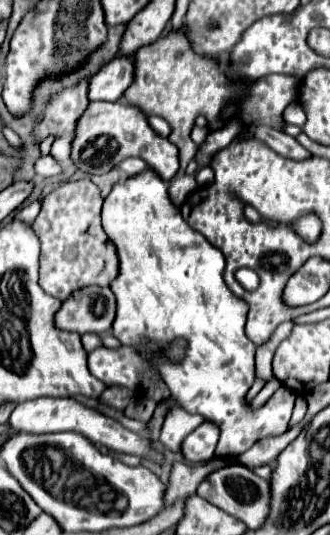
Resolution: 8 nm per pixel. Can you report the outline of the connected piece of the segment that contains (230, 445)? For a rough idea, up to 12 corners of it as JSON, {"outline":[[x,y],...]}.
{"outline":[[146,167],[104,199],[112,333],[160,373],[238,457],[297,394],[244,405],[256,345],[226,259]]}

